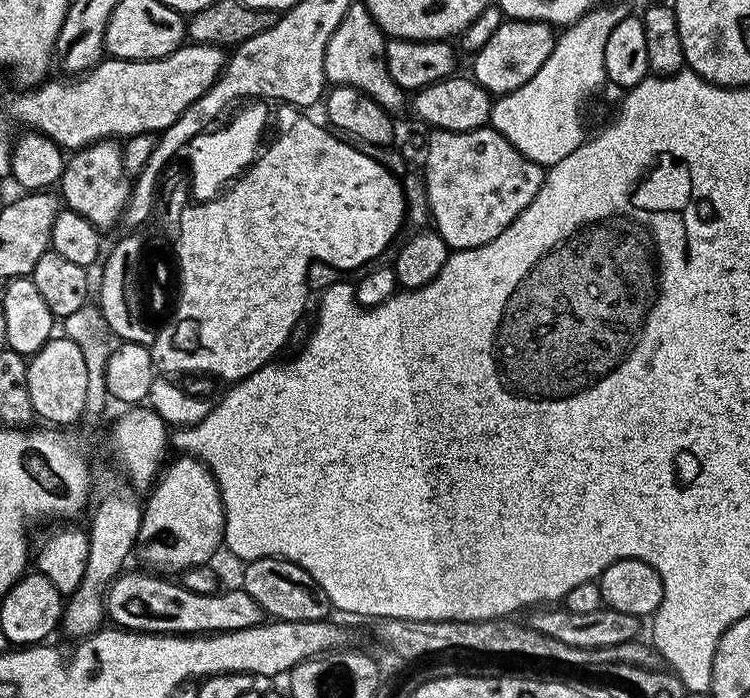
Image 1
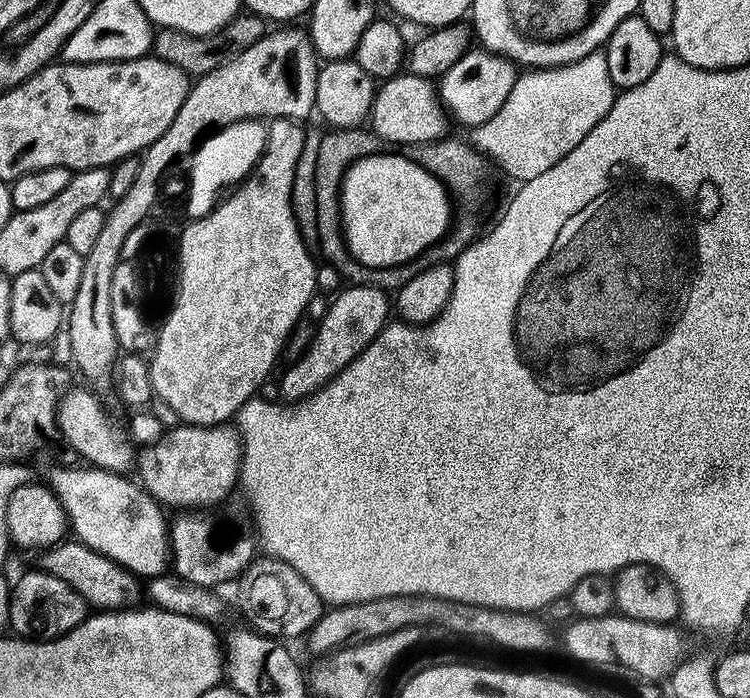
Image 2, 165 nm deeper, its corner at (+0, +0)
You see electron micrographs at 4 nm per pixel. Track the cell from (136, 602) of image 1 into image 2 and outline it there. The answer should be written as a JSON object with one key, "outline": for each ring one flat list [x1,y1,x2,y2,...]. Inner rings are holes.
{"outline":[[75,538,65,539,53,548,37,551,34,558,36,558,35,567,39,571,66,582,68,589,75,595,77,592,86,603,93,604,93,609,117,611,127,605,124,603,134,601,138,592,140,596,140,582,132,572,112,559,106,558,105,555,96,553,90,546,80,543]]}

